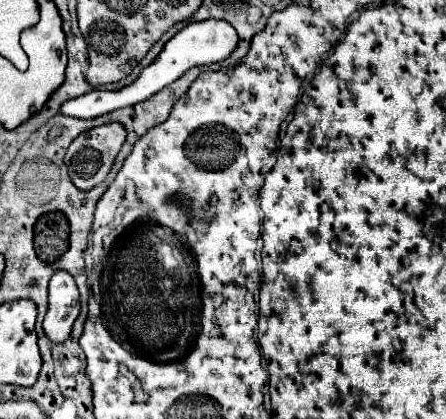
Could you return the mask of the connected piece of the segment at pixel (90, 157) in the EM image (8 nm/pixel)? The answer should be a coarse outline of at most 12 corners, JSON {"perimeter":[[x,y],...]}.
{"perimeter":[[120,123],[80,133],[64,163],[76,189],[102,183],[124,143]]}

